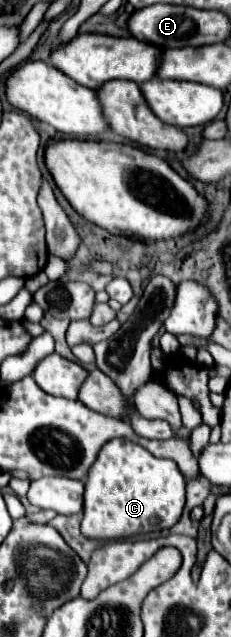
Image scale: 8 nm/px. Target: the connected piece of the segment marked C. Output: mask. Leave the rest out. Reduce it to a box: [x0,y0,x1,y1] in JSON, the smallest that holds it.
[82,439,186,539]

